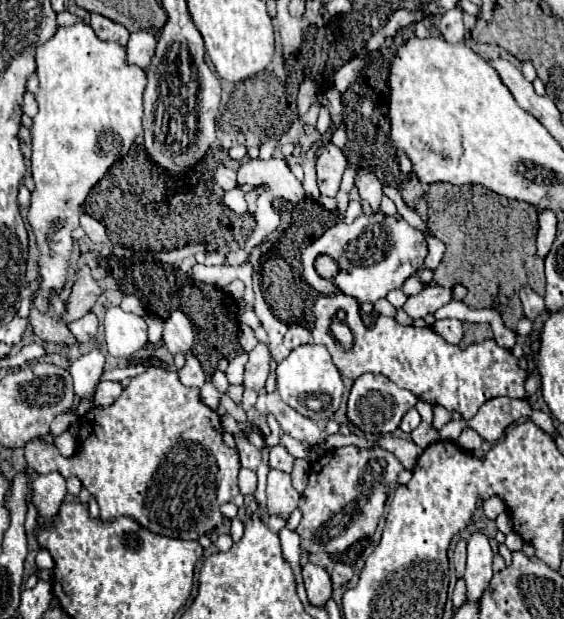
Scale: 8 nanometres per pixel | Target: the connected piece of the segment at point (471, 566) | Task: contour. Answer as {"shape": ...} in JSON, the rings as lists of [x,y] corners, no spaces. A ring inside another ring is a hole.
{"shape":[[[474,531],[468,539],[468,561],[466,561],[466,587],[468,599],[480,599],[492,579],[492,549],[488,537],[482,531]]]}

